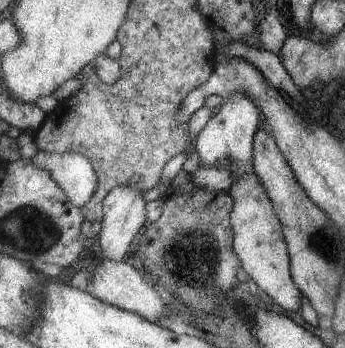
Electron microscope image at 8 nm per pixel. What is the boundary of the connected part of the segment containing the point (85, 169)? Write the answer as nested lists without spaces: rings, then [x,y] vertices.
[[[39,150],[33,160],[53,174],[55,182],[69,194],[71,202],[79,208],[85,208],[95,198],[101,178],[95,170],[95,164],[83,152],[47,154]]]

